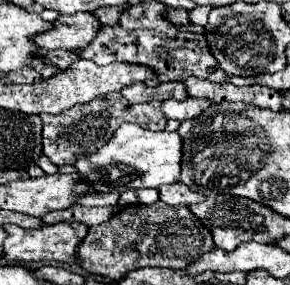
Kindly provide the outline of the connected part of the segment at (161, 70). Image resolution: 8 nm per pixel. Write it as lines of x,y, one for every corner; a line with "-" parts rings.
112,24
112,26
102,26
102,30
98,32
98,36
94,38
94,42
90,42
90,46
80,50
80,56
86,60
92,60
96,64
112,64
112,62
134,62
134,64
144,64
150,66
158,72
158,80
160,82
176,82
188,76
196,76
196,78
204,78
210,82
226,82
226,78
230,78
220,66
218,62
214,62
208,42
204,36
192,34
192,32
180,32
178,38
170,40
170,42
162,42
160,44
160,36
158,32
152,30
124,30
120,24

